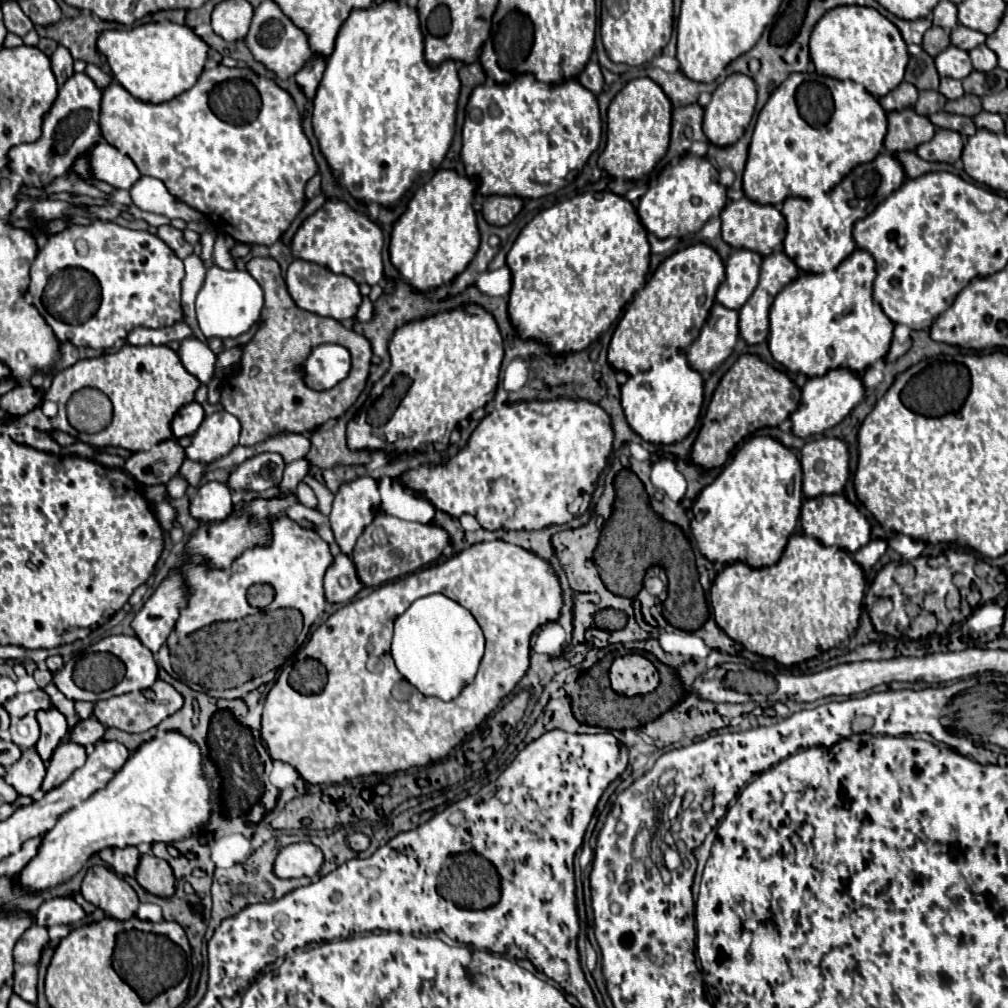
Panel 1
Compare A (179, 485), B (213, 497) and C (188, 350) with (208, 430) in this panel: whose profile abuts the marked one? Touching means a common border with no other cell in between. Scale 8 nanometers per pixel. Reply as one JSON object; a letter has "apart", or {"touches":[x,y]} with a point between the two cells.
{"A":"apart","B":"apart","C":"apart"}

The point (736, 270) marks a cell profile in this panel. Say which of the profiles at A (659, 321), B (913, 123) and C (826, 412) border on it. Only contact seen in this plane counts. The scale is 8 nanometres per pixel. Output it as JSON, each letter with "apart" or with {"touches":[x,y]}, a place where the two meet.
{"A":{"touches":[720,282]},"B":"apart","C":"apart"}

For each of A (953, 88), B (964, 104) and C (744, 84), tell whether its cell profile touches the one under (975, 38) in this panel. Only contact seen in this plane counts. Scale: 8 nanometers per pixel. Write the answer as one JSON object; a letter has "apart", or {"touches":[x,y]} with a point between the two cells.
{"A":"apart","B":"apart","C":"apart"}

